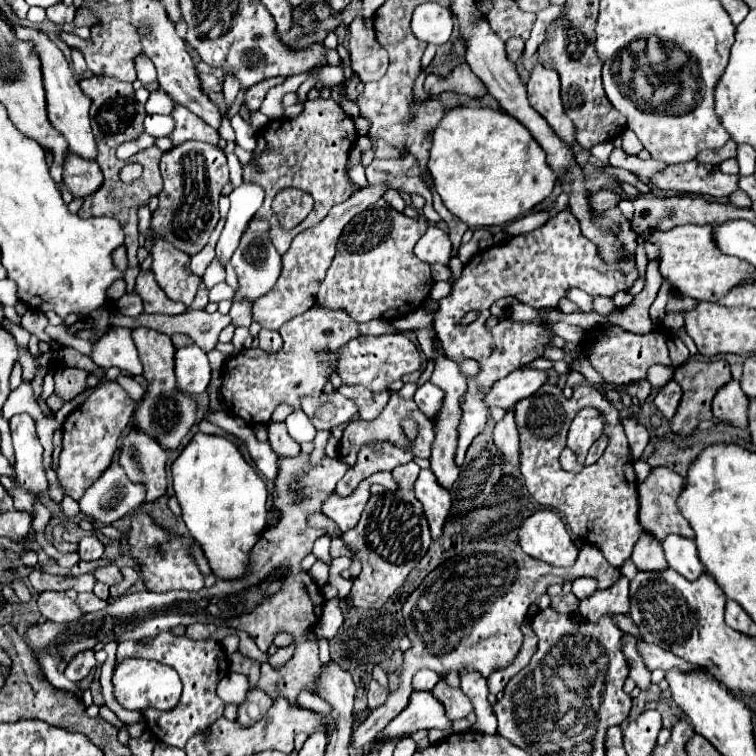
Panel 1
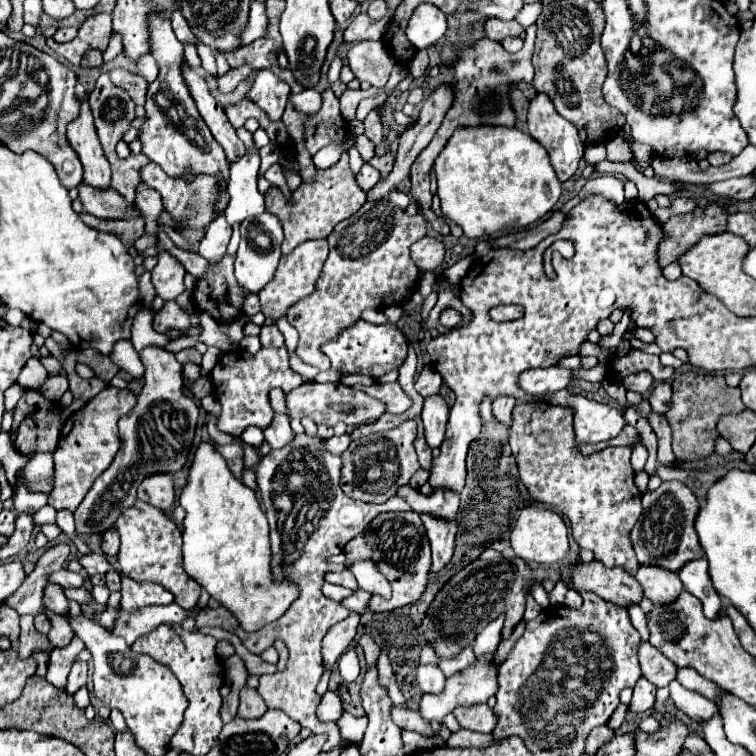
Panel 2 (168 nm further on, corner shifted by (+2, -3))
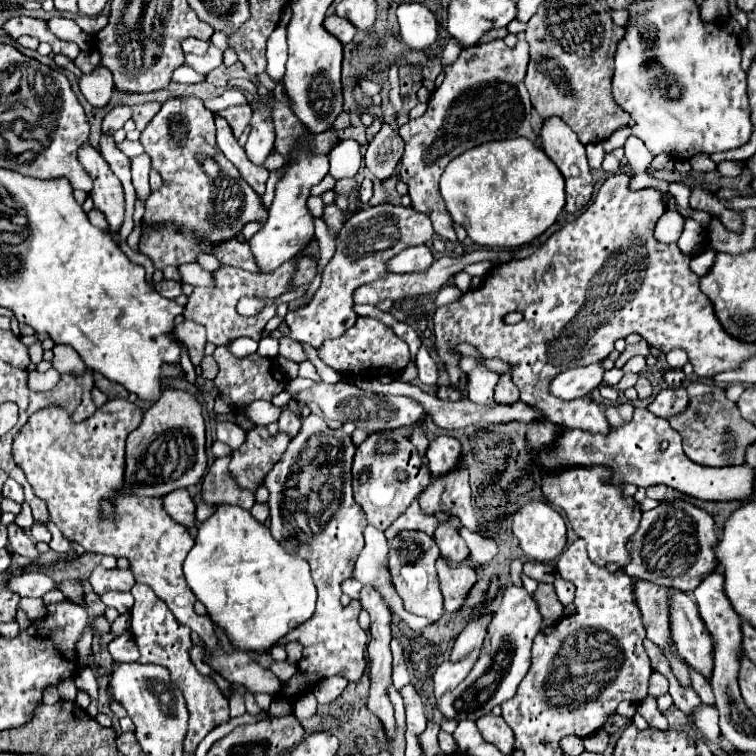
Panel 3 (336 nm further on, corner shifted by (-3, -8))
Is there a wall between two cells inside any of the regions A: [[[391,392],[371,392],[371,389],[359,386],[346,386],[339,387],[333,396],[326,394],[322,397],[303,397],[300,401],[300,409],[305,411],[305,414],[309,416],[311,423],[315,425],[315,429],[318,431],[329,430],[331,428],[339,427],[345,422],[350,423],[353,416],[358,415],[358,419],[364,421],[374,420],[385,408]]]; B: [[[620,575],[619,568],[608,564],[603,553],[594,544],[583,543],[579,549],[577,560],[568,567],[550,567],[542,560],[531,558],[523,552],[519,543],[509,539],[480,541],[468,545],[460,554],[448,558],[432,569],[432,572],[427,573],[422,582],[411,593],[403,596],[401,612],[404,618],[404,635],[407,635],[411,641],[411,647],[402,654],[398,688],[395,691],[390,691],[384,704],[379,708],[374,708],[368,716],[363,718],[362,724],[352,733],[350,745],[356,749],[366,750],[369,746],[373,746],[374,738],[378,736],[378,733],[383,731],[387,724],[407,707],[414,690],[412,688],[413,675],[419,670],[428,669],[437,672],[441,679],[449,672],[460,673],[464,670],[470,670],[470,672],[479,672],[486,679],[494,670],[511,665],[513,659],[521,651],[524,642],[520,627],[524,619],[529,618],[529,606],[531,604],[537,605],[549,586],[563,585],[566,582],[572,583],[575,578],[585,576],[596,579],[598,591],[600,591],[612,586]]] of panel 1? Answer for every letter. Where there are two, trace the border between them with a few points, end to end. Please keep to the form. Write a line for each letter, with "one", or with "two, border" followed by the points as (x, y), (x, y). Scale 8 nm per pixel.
A: two, border (338, 392), (356, 405), (358, 414)
B: one

